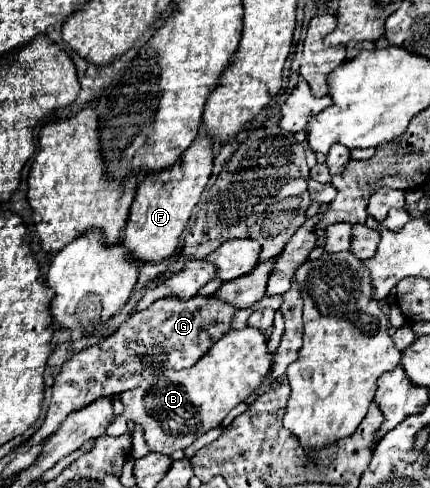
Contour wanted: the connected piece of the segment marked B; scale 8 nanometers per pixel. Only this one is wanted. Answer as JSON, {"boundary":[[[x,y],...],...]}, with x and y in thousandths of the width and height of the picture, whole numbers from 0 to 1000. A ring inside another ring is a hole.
{"boundary":[[[535,674],[451,752],[340,773],[316,797],[288,801],[279,809],[288,855],[330,875],[349,924],[395,932],[409,920],[433,920],[460,891],[507,875],[553,826],[572,822],[600,797],[628,748],[619,695],[600,674]]]}

